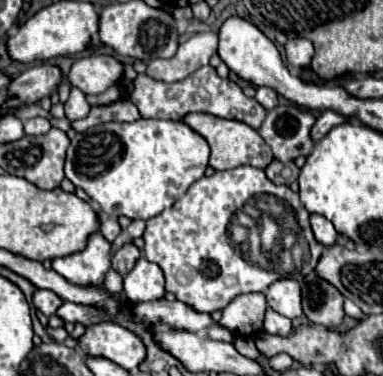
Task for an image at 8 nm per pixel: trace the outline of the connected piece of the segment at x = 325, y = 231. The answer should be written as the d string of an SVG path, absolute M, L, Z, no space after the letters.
M310 215L310 225L312 225L312 231L314 231L314 237L322 243L322 245L334 245L338 233L332 225L332 221L328 221L326 217L322 215Z

